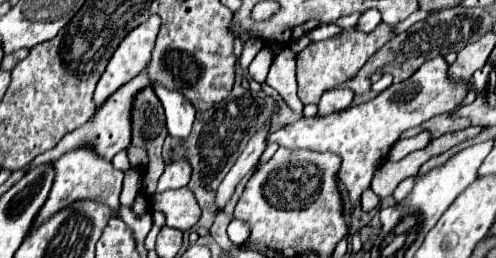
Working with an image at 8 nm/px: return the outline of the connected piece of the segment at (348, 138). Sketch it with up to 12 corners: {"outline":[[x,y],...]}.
{"outline":[[444,57],[266,143],[336,153],[354,209],[408,129],[464,103]]}

